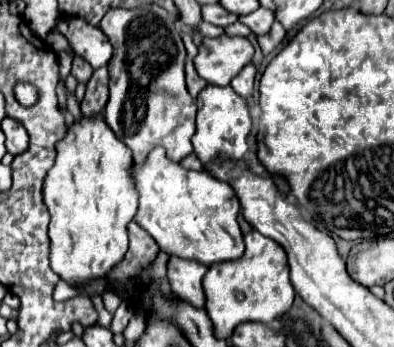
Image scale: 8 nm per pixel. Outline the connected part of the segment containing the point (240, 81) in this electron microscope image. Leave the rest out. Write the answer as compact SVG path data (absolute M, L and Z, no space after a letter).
M248 64L246 68L242 68L242 72L232 80L232 88L234 92L238 92L238 96L242 96L246 102L254 96L254 80L256 80L256 68L254 64Z

